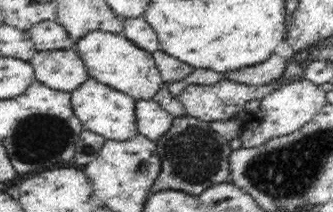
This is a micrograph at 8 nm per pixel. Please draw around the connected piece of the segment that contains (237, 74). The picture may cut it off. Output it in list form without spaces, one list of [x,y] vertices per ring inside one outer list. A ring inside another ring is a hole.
[[[272,53],[270,58],[260,64],[225,73],[225,78],[250,86],[261,87],[280,79],[285,73],[287,64],[288,62],[284,57]]]

